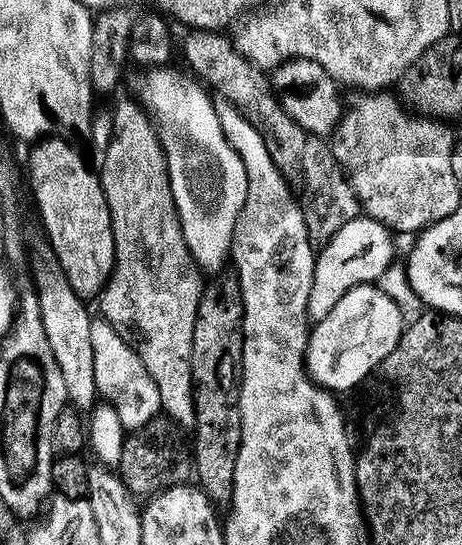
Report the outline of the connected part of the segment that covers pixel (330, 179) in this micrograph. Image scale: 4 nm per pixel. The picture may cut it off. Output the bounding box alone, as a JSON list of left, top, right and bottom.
[184,29,362,247]

